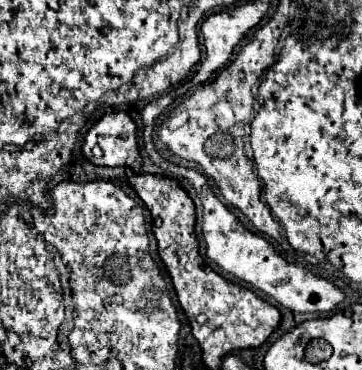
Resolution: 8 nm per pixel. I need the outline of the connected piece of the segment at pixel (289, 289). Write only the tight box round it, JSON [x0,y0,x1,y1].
[203,203,345,313]

